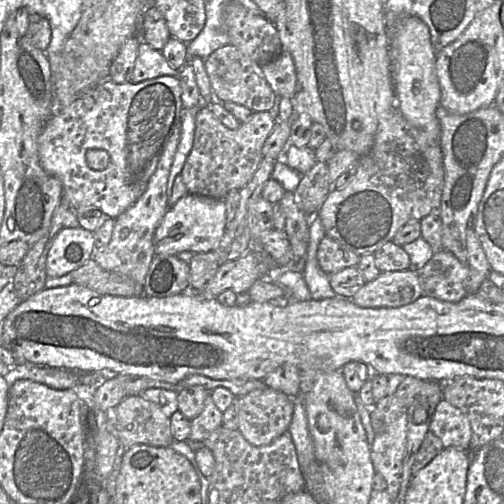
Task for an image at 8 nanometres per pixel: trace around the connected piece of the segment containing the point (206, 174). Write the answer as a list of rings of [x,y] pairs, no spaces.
[[[204,106],[195,121],[193,147],[180,174],[188,193],[224,200],[230,191],[240,191],[252,179],[263,159],[262,148],[276,119],[270,112],[253,112],[248,121],[232,130],[215,117],[209,106]]]

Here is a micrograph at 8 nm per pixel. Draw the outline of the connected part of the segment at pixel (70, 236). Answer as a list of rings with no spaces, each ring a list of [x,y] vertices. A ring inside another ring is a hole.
[[[82,227],[62,228],[47,254],[47,277],[59,278],[78,269],[92,258],[94,251],[93,232]]]

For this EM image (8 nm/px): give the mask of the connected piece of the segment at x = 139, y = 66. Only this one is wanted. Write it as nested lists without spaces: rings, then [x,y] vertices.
[[[141,41],[131,82],[140,83],[162,76],[178,77],[178,71],[167,62],[161,51]]]

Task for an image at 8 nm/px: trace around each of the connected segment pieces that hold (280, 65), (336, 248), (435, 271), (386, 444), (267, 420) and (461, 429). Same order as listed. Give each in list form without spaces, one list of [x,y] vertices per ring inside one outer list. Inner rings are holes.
[[[282,51],[275,59],[261,65],[264,77],[278,98],[293,99],[297,76],[290,53]]]
[[[325,235],[317,250],[320,268],[329,276],[348,267],[357,267],[360,256]]]
[[[436,250],[426,265],[417,272],[423,295],[450,303],[457,303],[476,293],[487,278],[445,250]]]
[[[395,395],[385,396],[375,408],[383,414],[384,429],[375,433],[371,461],[375,472],[385,479],[391,499],[396,500],[407,446],[407,409]]]
[[[267,387],[236,397],[238,430],[254,446],[266,446],[288,431],[294,399]]]
[[[445,399],[437,404],[429,430],[441,440],[444,448],[455,447],[469,451],[472,438],[469,419]]]

